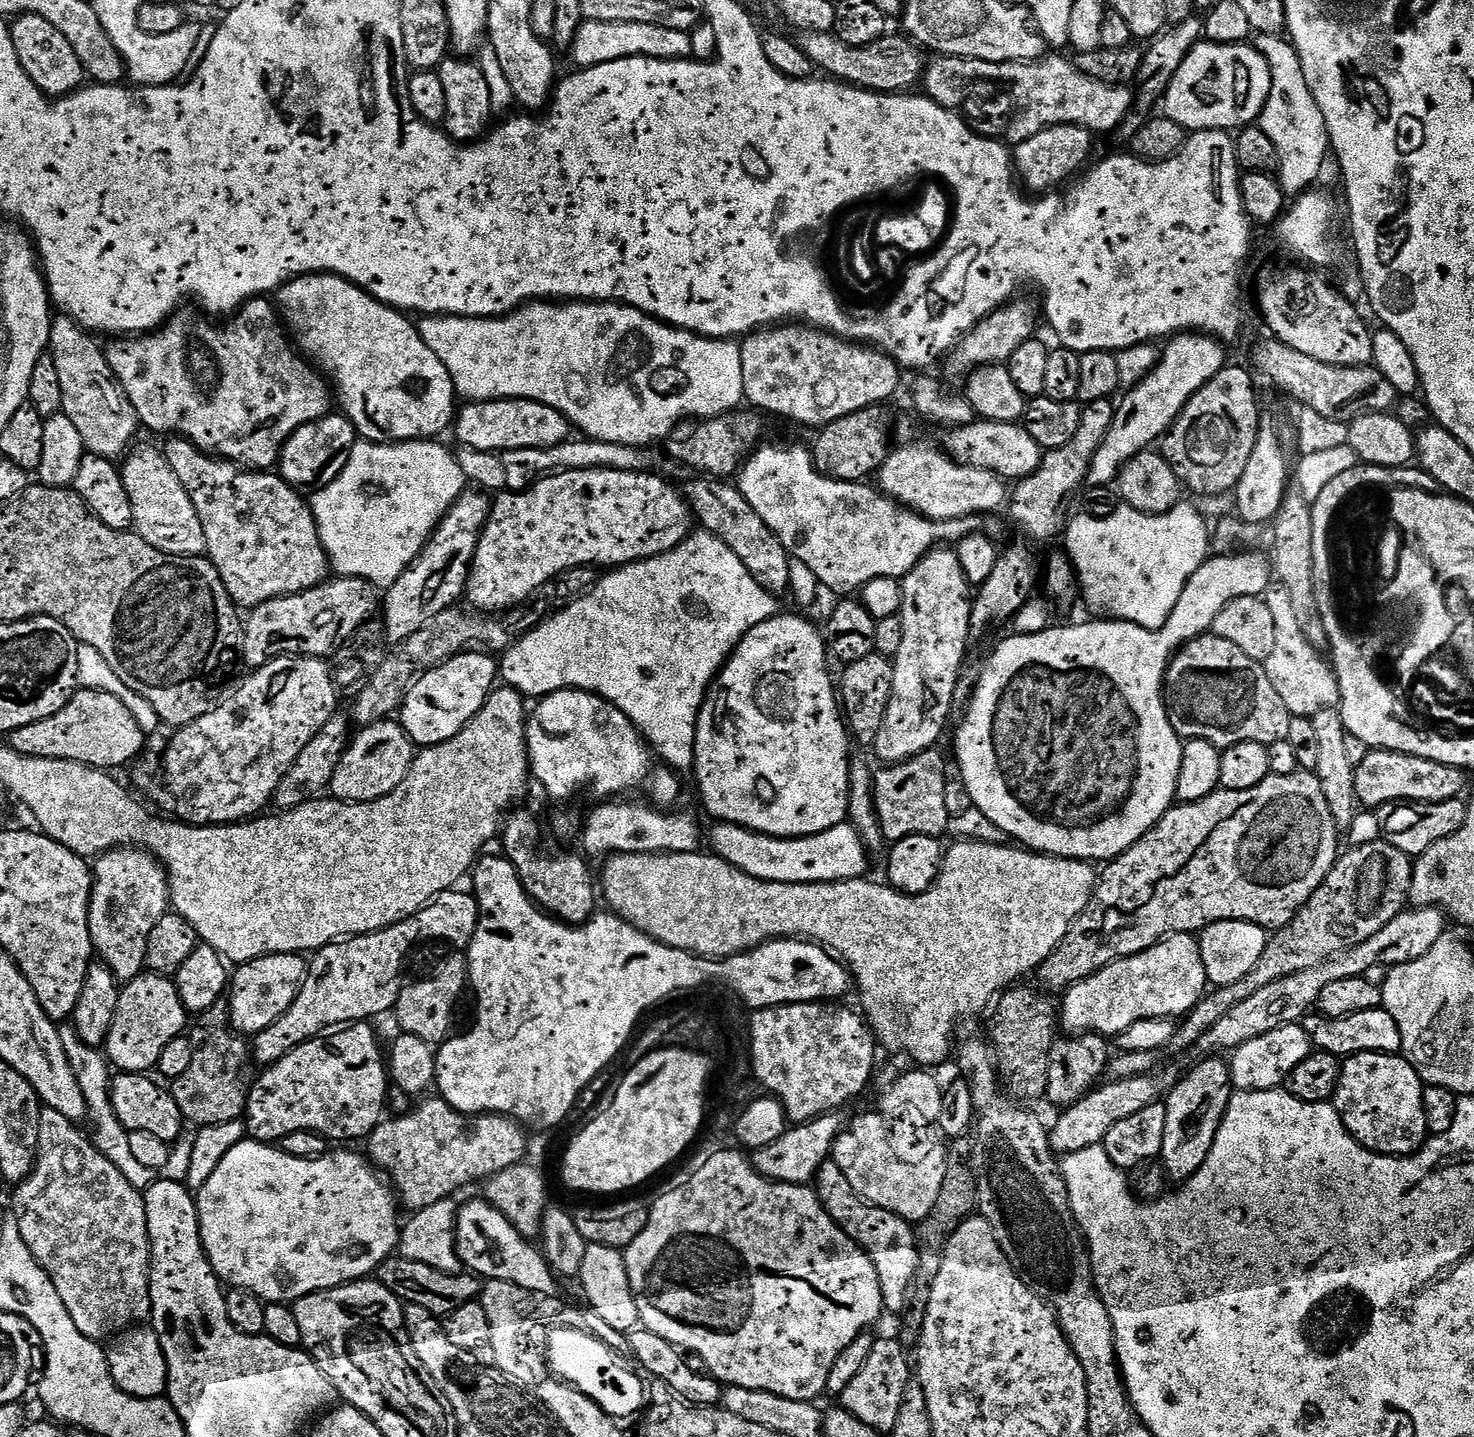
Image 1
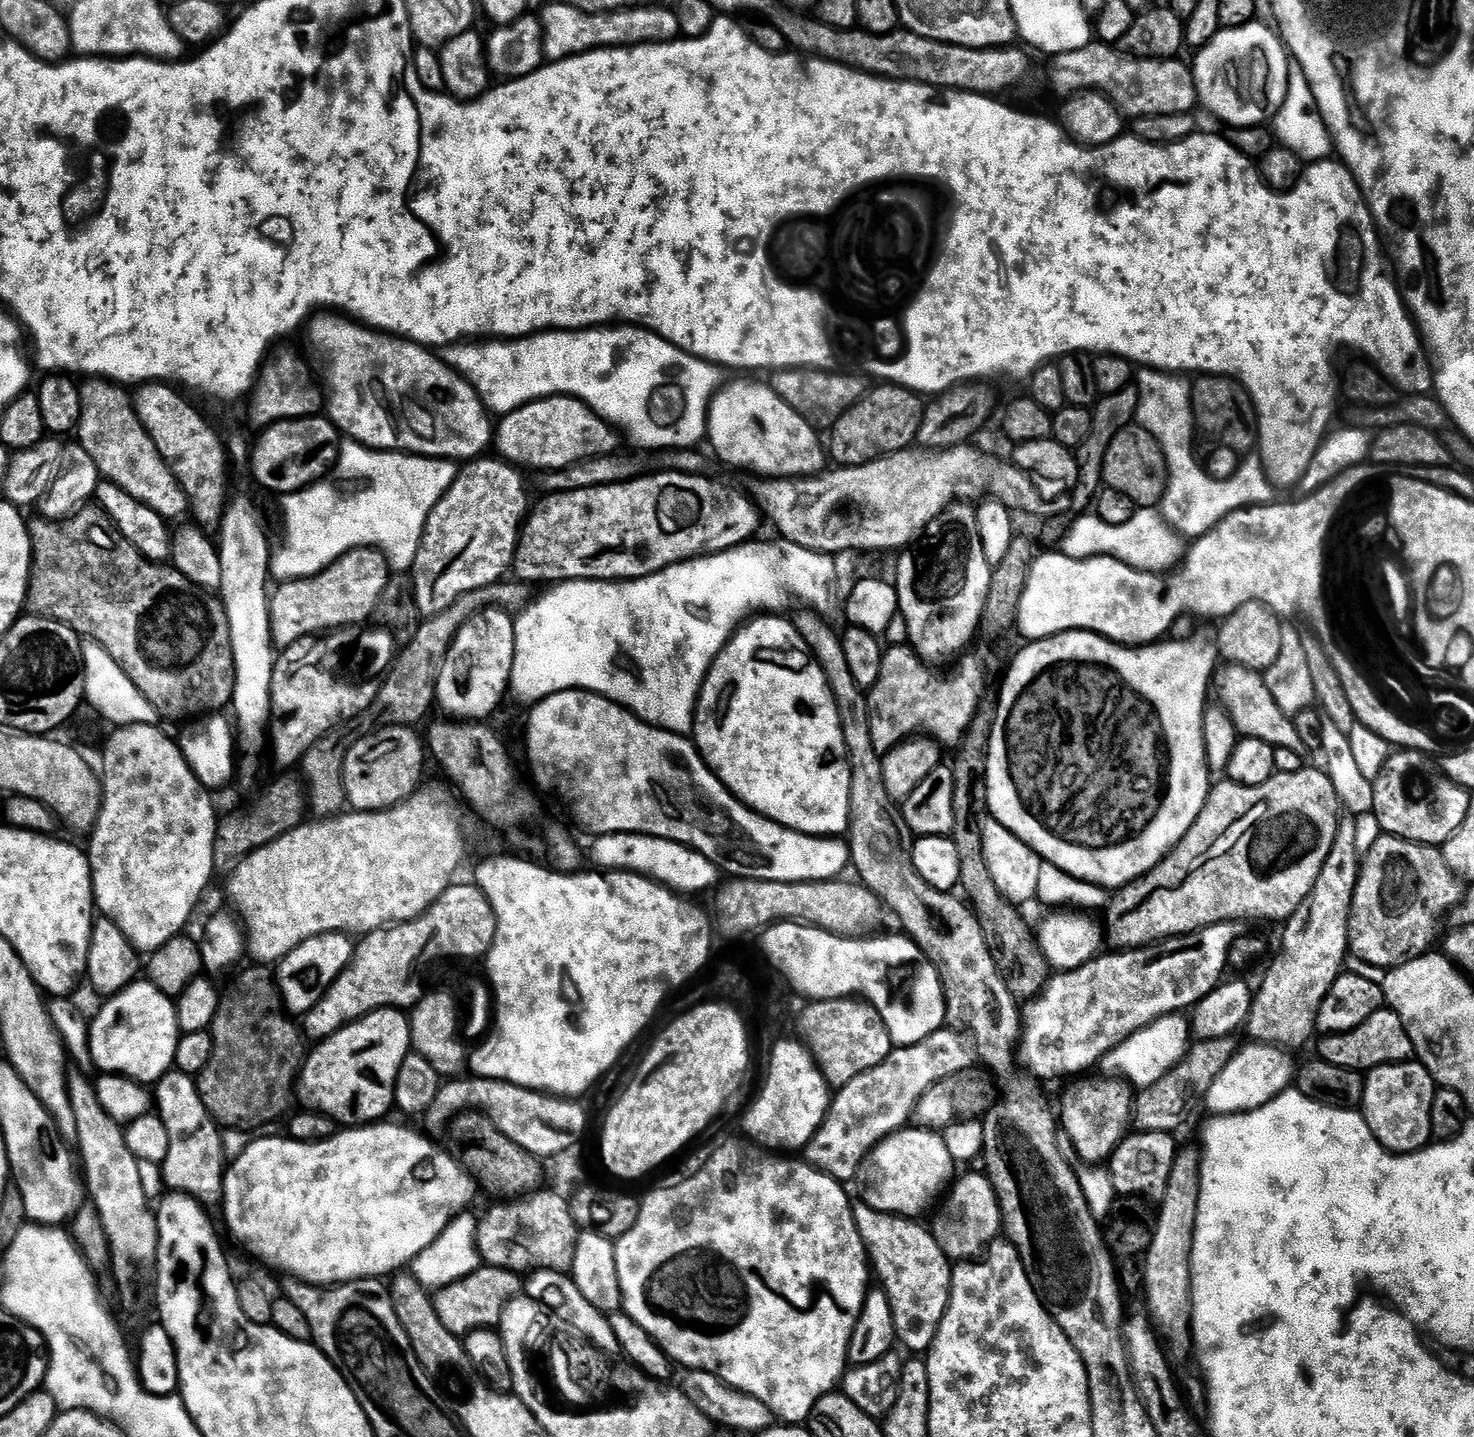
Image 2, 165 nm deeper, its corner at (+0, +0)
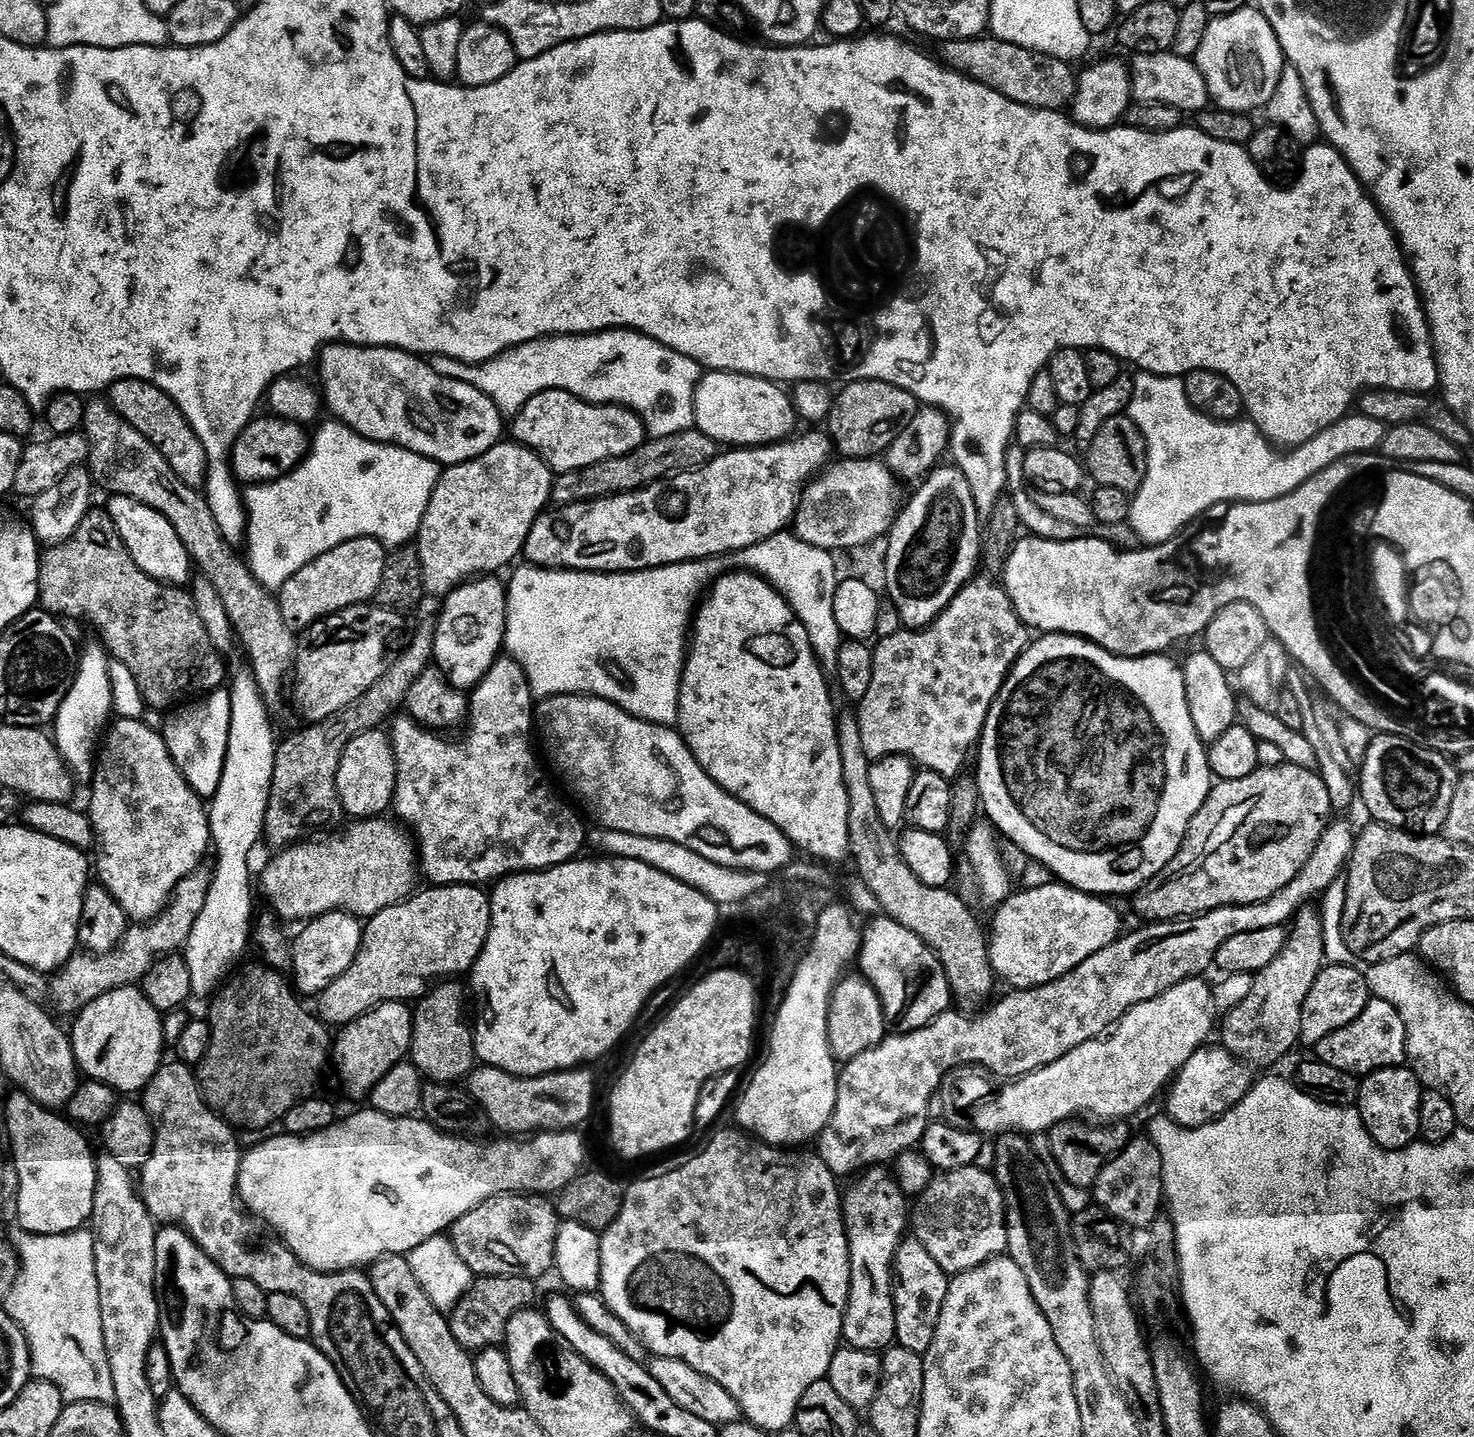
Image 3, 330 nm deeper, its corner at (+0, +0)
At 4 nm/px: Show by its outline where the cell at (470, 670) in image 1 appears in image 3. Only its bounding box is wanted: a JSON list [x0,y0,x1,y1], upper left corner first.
[434,574,510,690]

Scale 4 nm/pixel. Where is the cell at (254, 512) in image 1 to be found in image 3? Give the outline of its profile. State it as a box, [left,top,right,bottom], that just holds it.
[110,380,208,488]

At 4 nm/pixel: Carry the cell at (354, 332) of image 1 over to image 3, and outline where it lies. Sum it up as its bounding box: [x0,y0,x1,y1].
[318,344,506,466]

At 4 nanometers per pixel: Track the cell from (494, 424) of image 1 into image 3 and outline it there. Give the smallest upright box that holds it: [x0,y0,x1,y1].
[510,390,646,474]

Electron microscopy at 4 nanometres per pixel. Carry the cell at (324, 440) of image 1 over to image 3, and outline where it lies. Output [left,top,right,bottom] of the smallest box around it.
[230,414,310,486]

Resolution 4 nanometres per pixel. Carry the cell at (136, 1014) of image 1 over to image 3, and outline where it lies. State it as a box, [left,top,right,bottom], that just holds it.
[70,987,166,1094]

